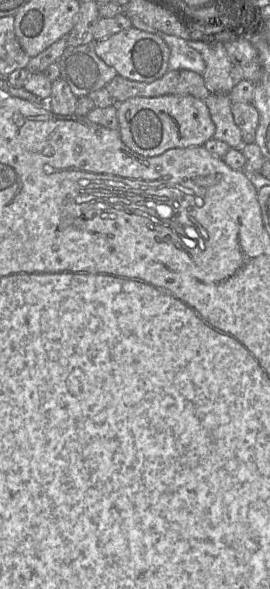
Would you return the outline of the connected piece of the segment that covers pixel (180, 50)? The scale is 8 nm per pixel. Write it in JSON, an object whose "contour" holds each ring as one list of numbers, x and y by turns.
{"contour":[[129,16,132,26,155,34,162,38,170,49,169,70,190,70,202,75,205,70,205,62,201,54,189,46,188,42,180,37,165,34,164,32,146,24,136,16]]}

